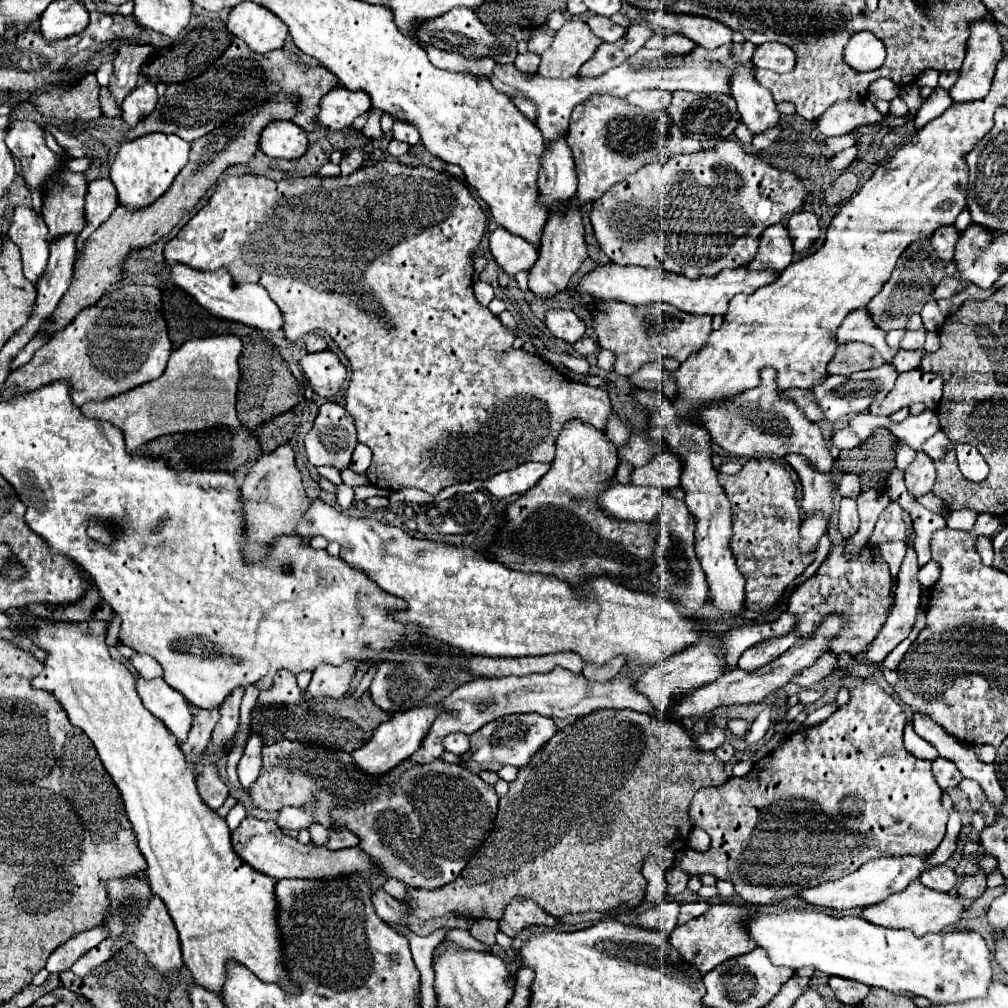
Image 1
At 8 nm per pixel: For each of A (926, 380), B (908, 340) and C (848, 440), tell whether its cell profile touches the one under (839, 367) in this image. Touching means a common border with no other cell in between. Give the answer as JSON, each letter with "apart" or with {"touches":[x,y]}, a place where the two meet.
{"A":"apart","B":"apart","C":"apart"}

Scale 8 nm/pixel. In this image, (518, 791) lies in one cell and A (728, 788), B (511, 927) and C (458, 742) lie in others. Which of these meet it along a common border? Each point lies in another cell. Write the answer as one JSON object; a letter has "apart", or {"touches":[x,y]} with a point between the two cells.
{"A":{"touches":[693,797]},"B":{"touches":[533,902]},"C":"apart"}

